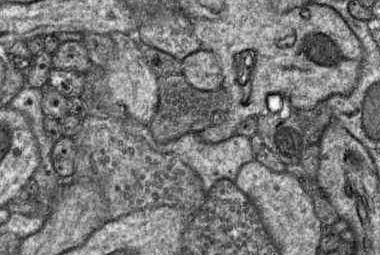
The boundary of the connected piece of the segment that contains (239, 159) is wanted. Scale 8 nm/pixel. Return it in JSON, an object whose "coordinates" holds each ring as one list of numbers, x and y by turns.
{"coordinates":[[125,117,122,119,122,122,124,129,128,133,145,140,153,150,177,155,200,177,205,193,208,193,221,179,235,181,240,168,255,159,251,138,247,136,236,134,219,143,206,143,200,138,198,133,191,132,167,143,159,143,153,138,149,125,143,124,131,117]]}

